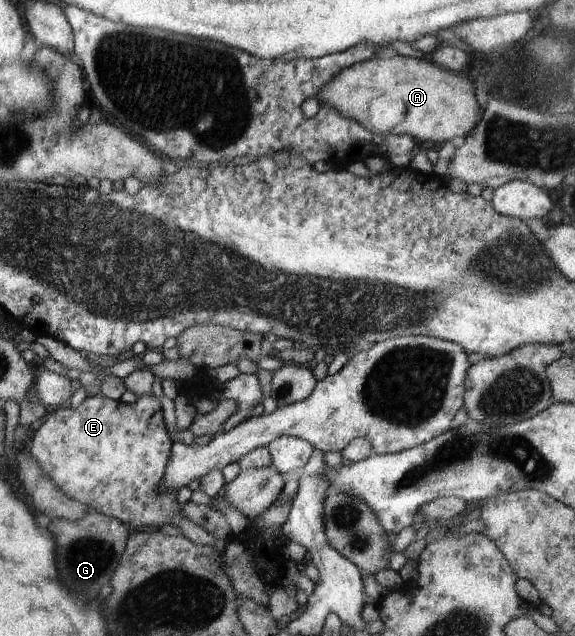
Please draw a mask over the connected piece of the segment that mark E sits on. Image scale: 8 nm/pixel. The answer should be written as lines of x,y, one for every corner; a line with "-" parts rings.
96,394
86,397
77,408
49,409
45,418
46,421
38,429
30,444
30,452
40,463
45,475
50,477
53,484
66,496
81,502
90,510
122,521
131,530
139,527
160,528
169,522
180,528
180,534
189,538
195,545
214,547
216,539
212,533
178,515
180,508
176,500
178,491
162,491
159,488
173,441
164,424
161,403
154,394
140,397
131,405

